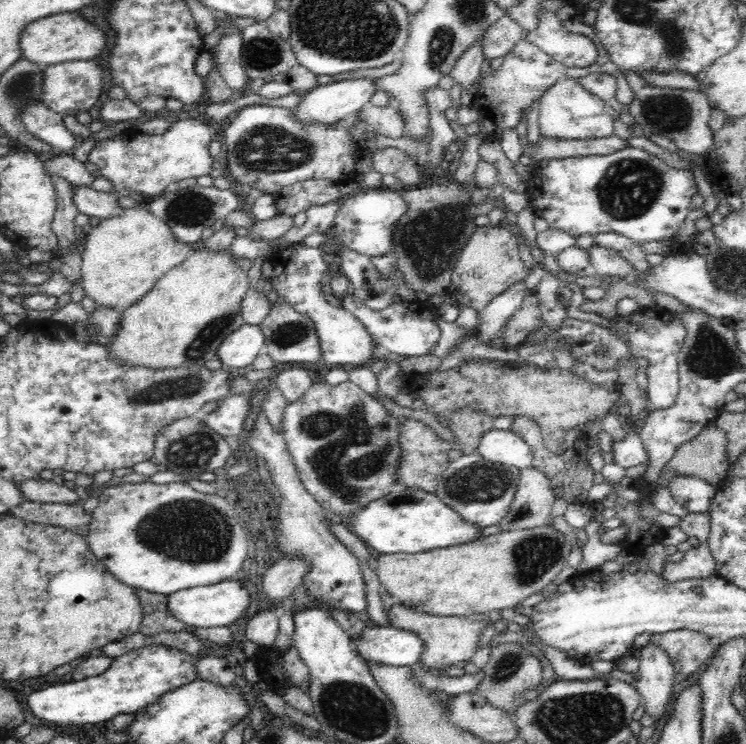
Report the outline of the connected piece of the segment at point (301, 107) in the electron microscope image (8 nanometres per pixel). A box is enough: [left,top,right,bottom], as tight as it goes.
[291,79,377,124]

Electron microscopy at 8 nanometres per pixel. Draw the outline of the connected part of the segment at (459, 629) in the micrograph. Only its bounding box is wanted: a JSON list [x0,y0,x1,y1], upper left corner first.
[387,602,484,671]

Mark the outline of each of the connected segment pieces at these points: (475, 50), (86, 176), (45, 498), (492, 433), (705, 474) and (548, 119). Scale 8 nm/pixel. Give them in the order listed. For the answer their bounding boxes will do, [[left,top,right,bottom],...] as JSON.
[[450,41,484,90],[43,155,96,187],[16,478,82,503],[476,429,533,470],[633,424,730,502],[539,78,615,141]]

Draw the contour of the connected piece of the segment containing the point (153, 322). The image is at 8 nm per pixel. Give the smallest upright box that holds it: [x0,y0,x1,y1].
[108,245,248,370]

